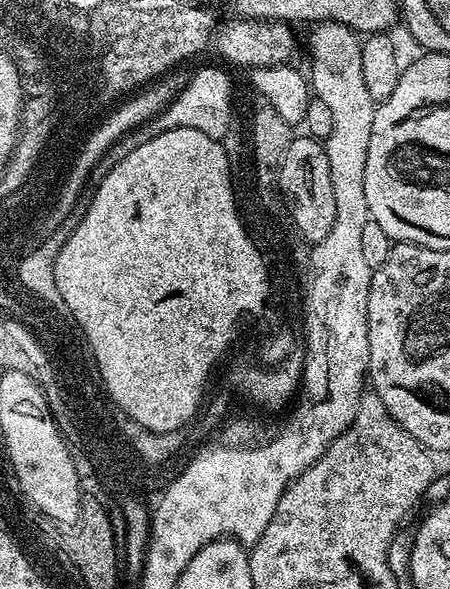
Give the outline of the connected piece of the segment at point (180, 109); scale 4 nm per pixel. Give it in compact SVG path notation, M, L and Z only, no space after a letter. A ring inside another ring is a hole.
M209 65L201 69L185 86L180 86L179 92L156 117L148 124L140 125L132 132L118 139L115 153L118 158L126 157L137 145L142 145L156 133L171 131L179 127L191 127L195 131L203 131L211 139L221 141L229 133L229 124L233 121L233 81L221 69Z

